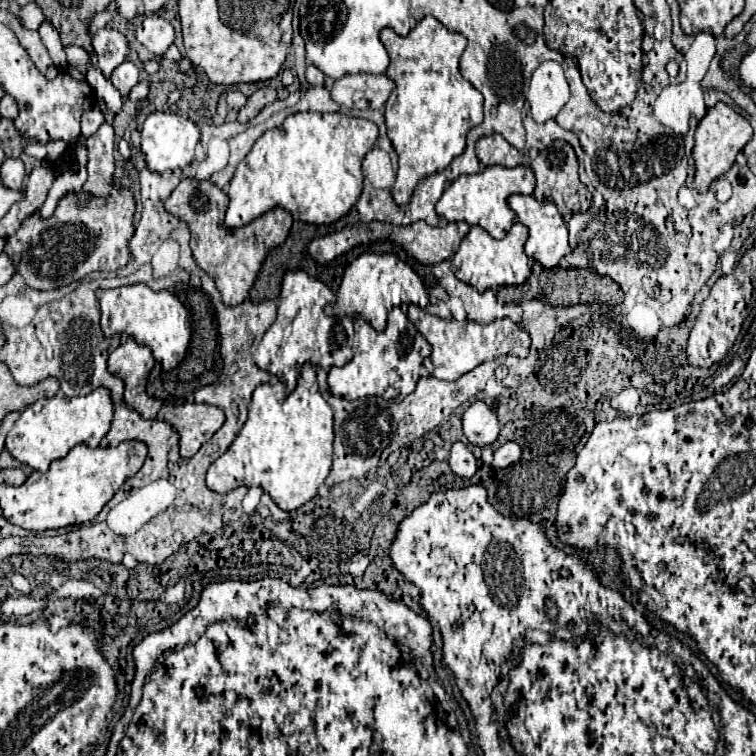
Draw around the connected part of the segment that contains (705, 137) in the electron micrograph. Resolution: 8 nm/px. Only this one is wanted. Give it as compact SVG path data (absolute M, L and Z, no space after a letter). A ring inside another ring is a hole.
M717 103L707 111L707 115L699 121L699 127L695 131L695 147L693 147L693 157L695 157L695 189L699 193L705 193L717 177L729 171L729 167L735 163L737 153L751 141L753 137L753 127L751 123L739 115L733 107L727 103Z

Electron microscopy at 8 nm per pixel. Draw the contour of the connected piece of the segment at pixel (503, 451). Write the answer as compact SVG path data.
M509 441L509 443L501 445L501 447L495 451L493 467L503 469L503 467L509 467L509 465L517 463L519 459L521 459L521 447L519 447L515 441Z

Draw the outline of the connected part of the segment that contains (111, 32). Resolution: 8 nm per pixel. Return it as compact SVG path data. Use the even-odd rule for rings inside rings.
M107 27L107 29L99 29L93 35L91 43L93 43L93 51L101 63L101 71L109 79L111 71L127 59L127 53L129 53L127 39L119 31Z

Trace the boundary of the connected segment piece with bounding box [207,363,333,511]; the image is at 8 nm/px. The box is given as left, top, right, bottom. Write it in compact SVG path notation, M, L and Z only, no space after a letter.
M305 363L301 367L297 389L291 395L285 395L281 381L259 385L253 391L247 423L243 425L243 429L239 431L237 439L227 449L227 453L223 453L217 461L211 463L207 471L207 487L217 493L229 493L241 485L245 487L257 485L263 491L267 491L283 511L293 511L317 495L317 489L323 485L325 477L331 471L331 459L333 459L333 411L319 393L313 365Z

